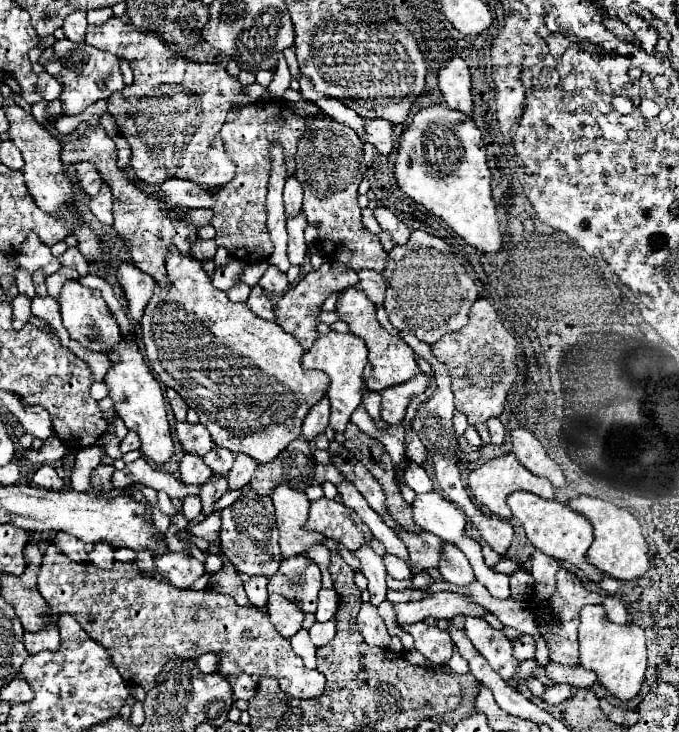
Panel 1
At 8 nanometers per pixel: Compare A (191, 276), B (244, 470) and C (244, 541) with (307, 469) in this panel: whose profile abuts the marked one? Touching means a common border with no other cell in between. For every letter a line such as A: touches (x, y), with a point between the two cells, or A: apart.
A: touches (280, 452)
B: touches (252, 476)
C: touches (257, 493)

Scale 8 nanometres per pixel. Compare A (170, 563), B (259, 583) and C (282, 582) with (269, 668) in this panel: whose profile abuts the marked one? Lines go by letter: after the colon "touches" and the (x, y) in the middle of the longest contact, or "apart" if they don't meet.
A: touches (178, 587)
B: touches (257, 605)
C: apart

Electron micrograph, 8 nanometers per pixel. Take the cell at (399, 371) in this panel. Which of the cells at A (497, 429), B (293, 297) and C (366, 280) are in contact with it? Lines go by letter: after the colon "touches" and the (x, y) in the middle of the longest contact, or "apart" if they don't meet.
A: apart
B: touches (348, 287)
C: touches (366, 295)

